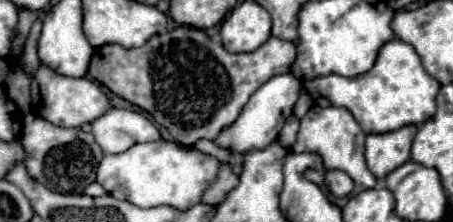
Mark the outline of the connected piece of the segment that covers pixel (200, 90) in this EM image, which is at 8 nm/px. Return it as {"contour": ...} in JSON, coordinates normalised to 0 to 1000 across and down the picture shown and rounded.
{"contour":[[[395,117],[377,144],[338,162],[311,216],[280,225],[263,198],[214,216],[201,261],[196,342],[280,459],[325,495],[347,559],[377,595],[391,649],[426,658],[444,622],[475,631],[492,577],[510,568],[554,423],[594,351],[634,333],[651,252],[651,198],[607,162],[563,234],[510,243],[448,135]]]}

